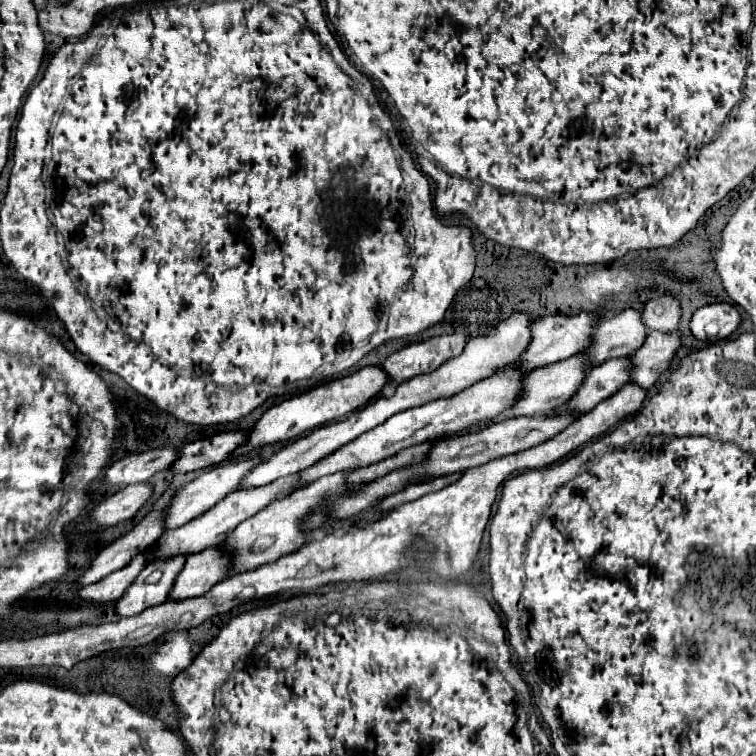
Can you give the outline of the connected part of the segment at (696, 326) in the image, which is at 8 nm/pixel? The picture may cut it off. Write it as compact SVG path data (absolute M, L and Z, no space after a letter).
M727 303L705 305L697 309L689 321L689 329L695 339L709 341L725 339L739 327L739 311Z

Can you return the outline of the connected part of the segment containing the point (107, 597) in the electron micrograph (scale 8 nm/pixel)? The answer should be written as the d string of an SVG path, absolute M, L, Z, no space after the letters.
M139 553L137 557L131 559L131 563L125 569L113 571L111 575L101 579L99 583L83 587L77 593L77 599L89 601L89 603L111 603L111 601L117 601L125 593L125 589L131 585L131 581L141 573L143 567L145 567L145 557L143 557L143 553Z

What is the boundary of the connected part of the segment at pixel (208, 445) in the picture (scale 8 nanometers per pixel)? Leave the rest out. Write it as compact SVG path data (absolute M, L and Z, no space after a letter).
M247 431L219 433L209 439L187 443L179 449L179 459L175 459L171 469L175 473L189 473L211 465L219 465L229 459L231 451L235 451L235 447L243 443L243 439L247 439Z

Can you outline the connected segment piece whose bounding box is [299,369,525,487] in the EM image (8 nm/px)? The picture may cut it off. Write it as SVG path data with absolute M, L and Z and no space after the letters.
M503 369L497 375L481 379L475 385L471 385L471 387L467 387L451 397L441 397L441 399L435 399L435 401L425 403L421 407L397 413L397 415L389 417L385 423L381 423L379 427L359 435L359 439L353 439L345 447L327 455L327 459L321 459L319 463L309 467L307 471L301 471L299 473L299 487L307 487L325 475L347 473L351 469L367 467L371 463L377 463L381 459L387 459L387 457L399 453L405 447L423 443L425 439L435 439L437 435L457 433L457 431L463 431L467 427L483 421L483 419L491 419L515 403L515 399L519 397L519 389L523 385L523 377L525 377L525 373L521 373L517 369L513 369L513 371Z

